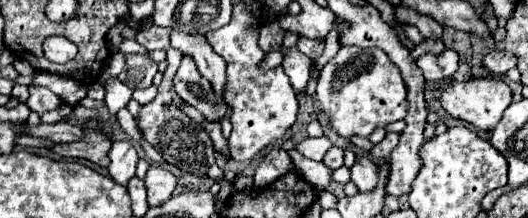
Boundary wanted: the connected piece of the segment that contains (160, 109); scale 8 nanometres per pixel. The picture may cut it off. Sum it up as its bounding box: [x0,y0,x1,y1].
[138,48,216,176]

